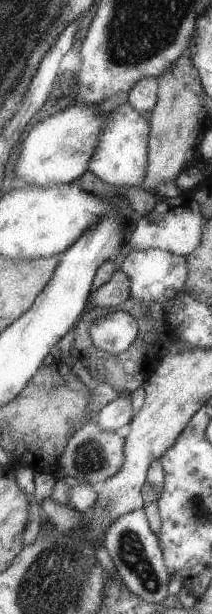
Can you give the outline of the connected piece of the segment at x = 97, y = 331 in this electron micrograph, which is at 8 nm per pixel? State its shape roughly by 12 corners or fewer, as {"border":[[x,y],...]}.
{"border":[[111,310],[89,327],[93,344],[126,351],[139,335],[125,310]]}

